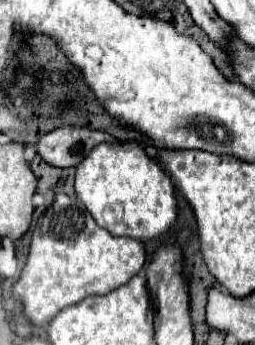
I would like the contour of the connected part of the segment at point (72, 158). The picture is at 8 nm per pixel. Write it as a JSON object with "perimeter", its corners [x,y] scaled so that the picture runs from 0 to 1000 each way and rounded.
{"perimeter":[[[243,362],[180,391],[165,391],[133,432],[141,443],[212,484],[298,484],[376,420],[455,409],[416,380],[376,380],[345,368]]]}

